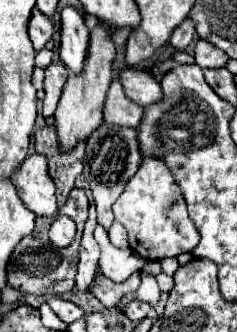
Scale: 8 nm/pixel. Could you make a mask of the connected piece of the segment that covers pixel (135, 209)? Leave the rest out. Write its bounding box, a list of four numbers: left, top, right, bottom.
[112,157,200,261]

